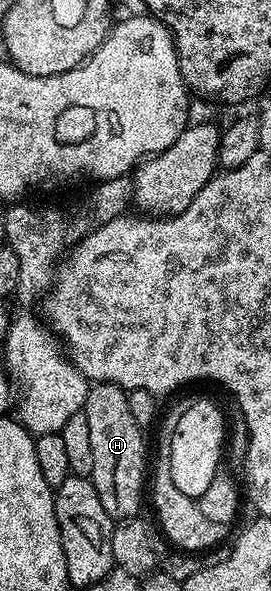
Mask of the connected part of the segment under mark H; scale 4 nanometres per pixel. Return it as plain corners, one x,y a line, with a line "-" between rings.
93,383
87,393
85,402
87,425
91,425
91,454
95,465
91,476
95,485
95,493
99,493
99,501
103,501
103,509
114,521
132,519
141,507
141,494
147,491
147,463
145,467
145,435
146,432
135,425
135,416
131,413
129,392
114,383

